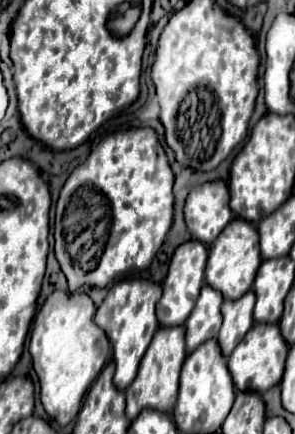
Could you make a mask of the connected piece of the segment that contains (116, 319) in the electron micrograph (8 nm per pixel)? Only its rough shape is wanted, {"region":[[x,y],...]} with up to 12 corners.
{"region":[[117,283],[95,323],[113,345],[125,391],[159,329],[161,285]]}

